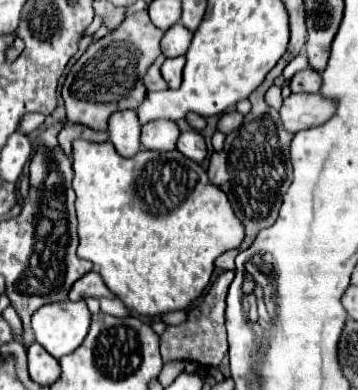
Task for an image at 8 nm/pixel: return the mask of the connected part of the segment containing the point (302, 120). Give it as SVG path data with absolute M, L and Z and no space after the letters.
M292 93L288 99L284 99L280 107L282 125L290 133L298 133L302 129L322 125L332 115L334 115L334 105L328 103L328 99L320 97L318 93L312 95Z

